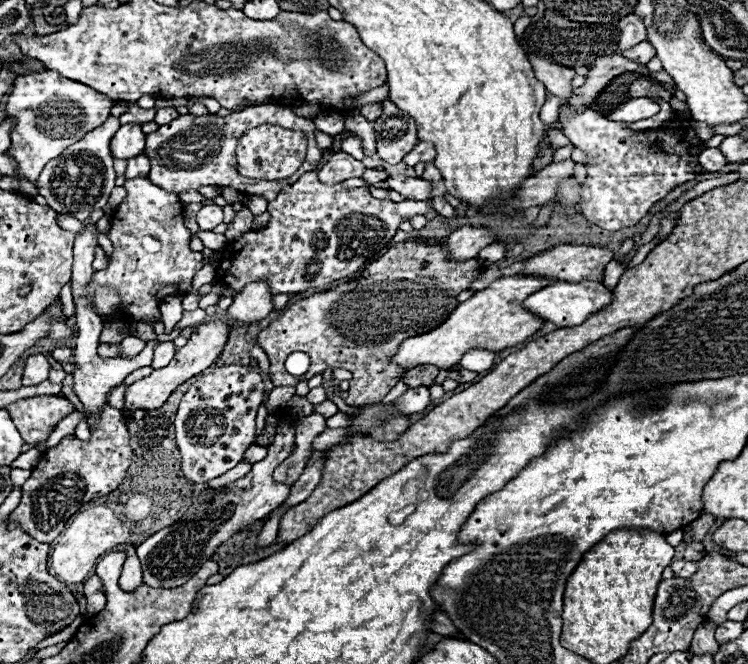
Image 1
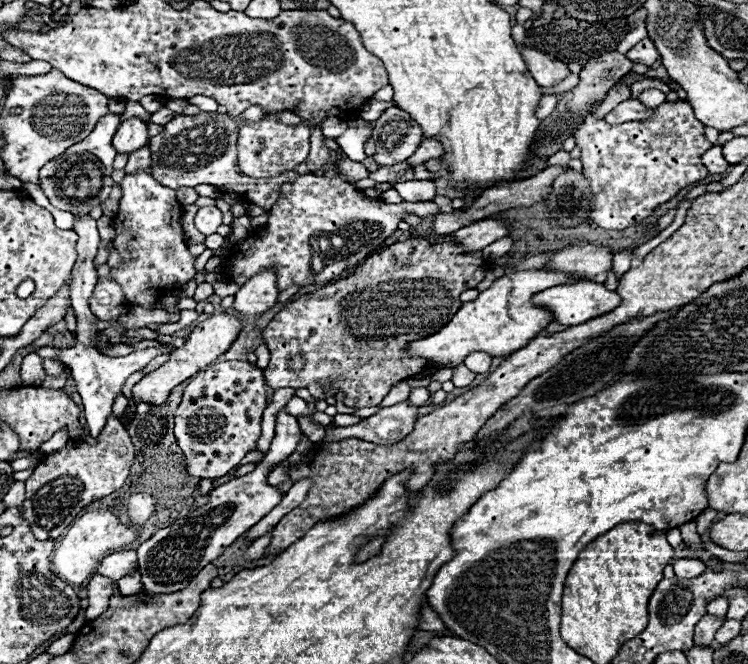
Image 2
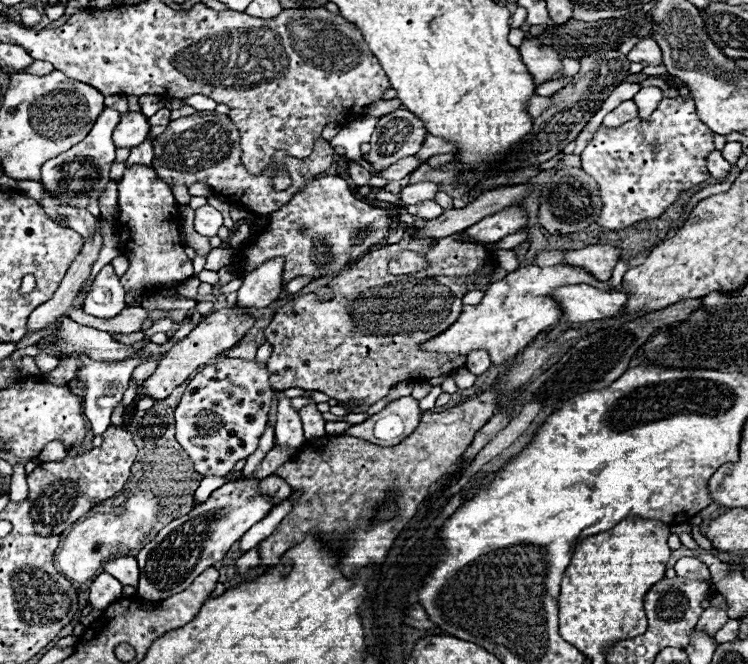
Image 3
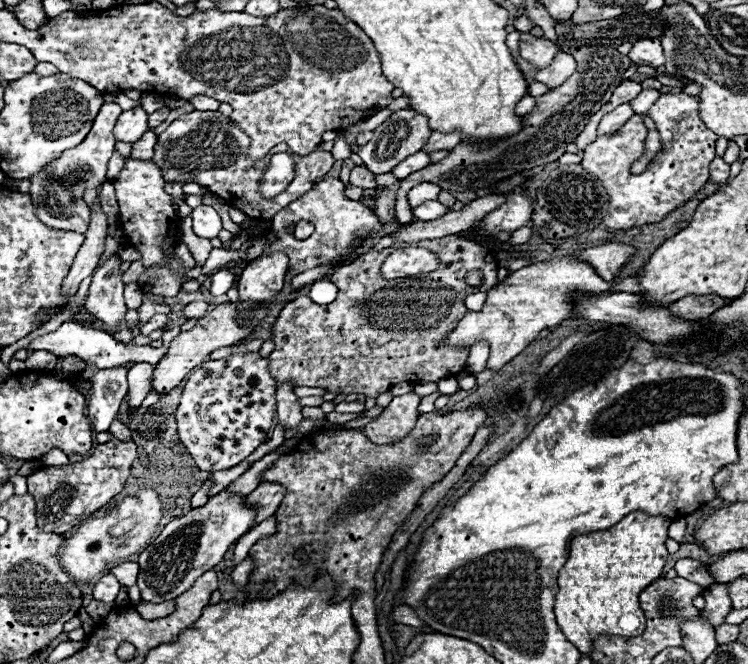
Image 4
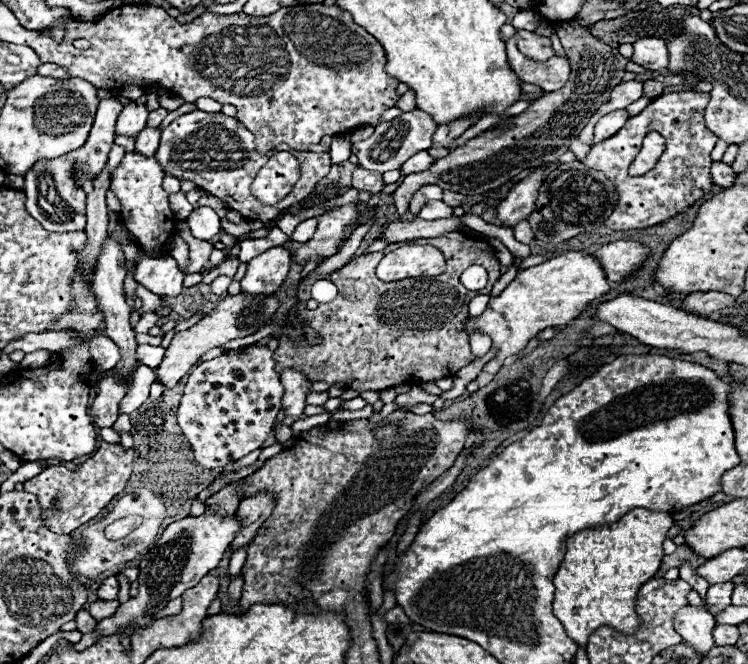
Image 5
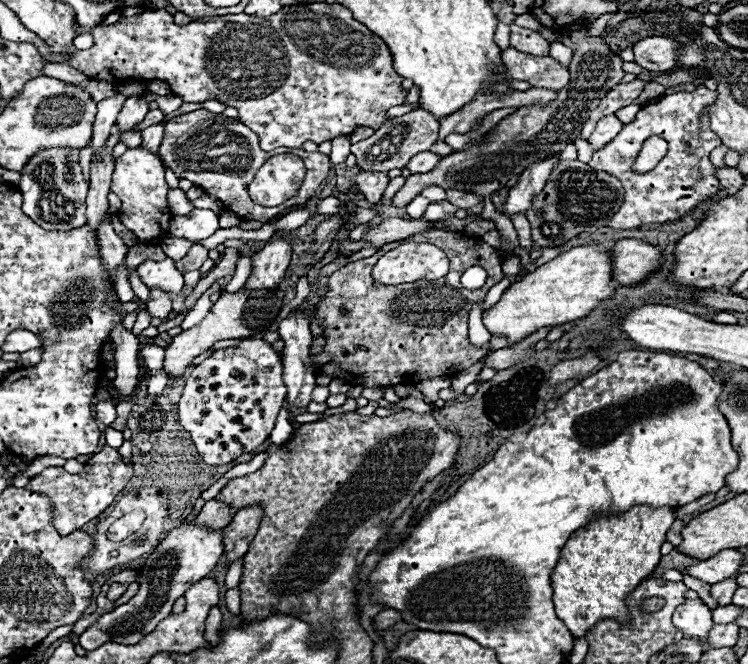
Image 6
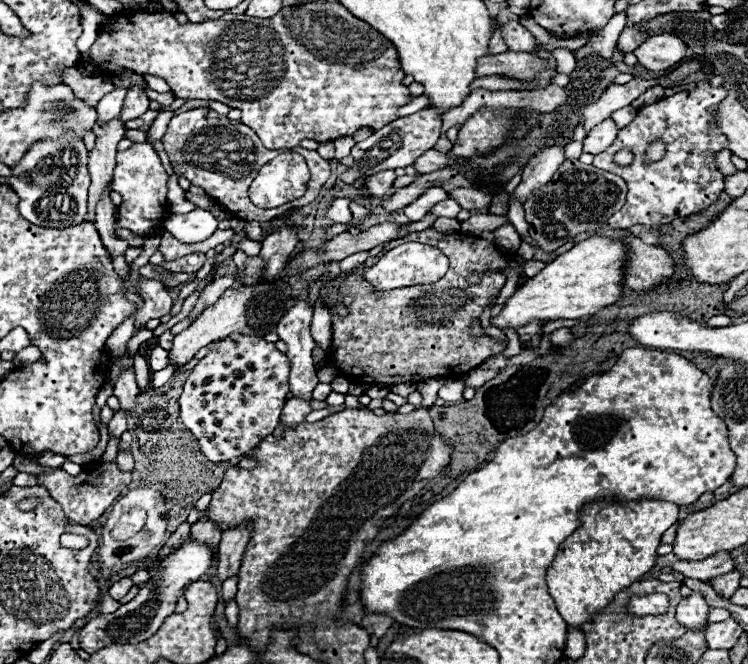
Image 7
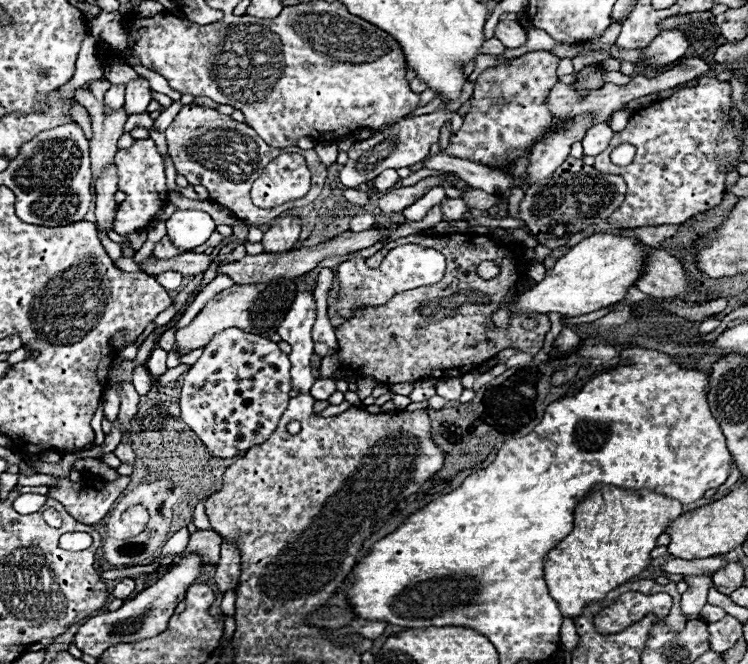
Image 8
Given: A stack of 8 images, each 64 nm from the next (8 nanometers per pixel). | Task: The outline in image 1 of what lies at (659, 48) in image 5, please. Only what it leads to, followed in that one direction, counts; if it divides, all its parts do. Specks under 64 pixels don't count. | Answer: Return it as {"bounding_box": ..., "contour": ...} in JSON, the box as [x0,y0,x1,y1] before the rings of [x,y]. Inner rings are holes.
{"bounding_box":[622,40,656,64],"contour":[[[644,40],[644,42],[628,48],[626,52],[622,52],[622,56],[630,58],[630,60],[634,60],[634,62],[638,62],[638,64],[648,64],[648,62],[656,56],[656,52],[654,52],[652,44],[650,44],[648,40]]]}

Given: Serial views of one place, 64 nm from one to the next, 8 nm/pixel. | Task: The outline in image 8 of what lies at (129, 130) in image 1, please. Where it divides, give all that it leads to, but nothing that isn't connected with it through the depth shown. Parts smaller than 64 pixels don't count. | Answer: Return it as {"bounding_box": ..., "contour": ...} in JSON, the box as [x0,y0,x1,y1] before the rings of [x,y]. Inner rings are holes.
{"bounding_box":[124,76,152,114],"contour":[[[142,76],[130,80],[126,84],[126,102],[124,108],[128,114],[138,114],[138,112],[146,112],[148,102],[152,100],[150,96],[150,82]]]}

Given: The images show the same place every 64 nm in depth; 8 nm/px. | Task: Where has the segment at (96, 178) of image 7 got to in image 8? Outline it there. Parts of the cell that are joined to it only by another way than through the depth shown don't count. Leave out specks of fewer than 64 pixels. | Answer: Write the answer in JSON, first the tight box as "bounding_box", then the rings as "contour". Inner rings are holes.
{"bounding_box":[74,80,128,180],"contour":[[[96,80],[90,90],[76,90],[74,100],[80,102],[88,114],[90,114],[90,124],[92,124],[92,140],[90,140],[90,158],[92,158],[92,172],[94,180],[102,172],[104,166],[108,166],[114,160],[114,154],[118,152],[118,138],[124,134],[124,122],[128,118],[124,108],[110,110],[104,106],[102,96],[104,90],[108,90],[108,82]]]}

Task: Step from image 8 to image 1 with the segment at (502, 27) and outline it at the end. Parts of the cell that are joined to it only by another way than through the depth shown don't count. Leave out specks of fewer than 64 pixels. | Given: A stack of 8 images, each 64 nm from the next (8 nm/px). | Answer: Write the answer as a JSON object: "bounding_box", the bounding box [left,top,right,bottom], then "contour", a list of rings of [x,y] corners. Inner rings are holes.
{"bounding_box":[528,54,574,100],"contour":[[[528,54],[528,60],[532,62],[534,74],[536,78],[546,86],[546,90],[552,96],[558,96],[562,100],[570,98],[572,88],[570,88],[570,80],[574,78],[574,70],[566,68],[566,66],[558,66],[556,62],[550,62],[546,58],[540,58],[536,54]]]}

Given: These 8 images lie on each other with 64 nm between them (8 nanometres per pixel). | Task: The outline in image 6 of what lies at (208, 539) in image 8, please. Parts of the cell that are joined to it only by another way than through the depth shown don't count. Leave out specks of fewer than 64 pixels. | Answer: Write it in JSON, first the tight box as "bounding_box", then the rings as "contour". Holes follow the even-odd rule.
{"bounding_box":[192,500,232,530],"contour":[[[208,500],[200,514],[192,520],[192,524],[196,526],[204,526],[204,528],[210,528],[210,530],[222,530],[224,526],[228,526],[232,520],[232,512],[226,504],[222,502],[216,502],[216,500]]]}

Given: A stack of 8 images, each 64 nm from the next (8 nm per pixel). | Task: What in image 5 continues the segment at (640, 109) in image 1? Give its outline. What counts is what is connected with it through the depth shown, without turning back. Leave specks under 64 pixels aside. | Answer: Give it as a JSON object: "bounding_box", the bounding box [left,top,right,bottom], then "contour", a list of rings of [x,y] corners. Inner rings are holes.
{"bounding_box":[594,110,628,144],"contour":[[[616,110],[616,112],[602,116],[596,124],[596,130],[594,130],[594,144],[598,144],[598,142],[610,138],[612,134],[616,134],[624,126],[626,120],[628,120],[628,116],[626,116],[624,110]]]}

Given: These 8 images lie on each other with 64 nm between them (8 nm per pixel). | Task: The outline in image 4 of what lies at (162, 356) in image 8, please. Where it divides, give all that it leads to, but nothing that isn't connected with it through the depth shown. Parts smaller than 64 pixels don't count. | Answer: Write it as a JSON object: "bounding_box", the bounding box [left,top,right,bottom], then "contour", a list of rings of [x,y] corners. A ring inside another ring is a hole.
{"bounding_box":[26,322,166,370],"contour":[[[64,322],[58,330],[38,336],[34,338],[26,350],[48,350],[56,356],[80,356],[84,362],[88,364],[96,364],[100,370],[106,368],[116,368],[120,364],[128,364],[128,362],[146,362],[156,366],[160,362],[160,358],[166,354],[166,346],[162,348],[152,348],[152,346],[124,346],[122,342],[116,342],[114,338],[110,338],[110,334],[106,334],[104,330],[96,330],[96,328],[84,328],[80,324],[74,322]]]}

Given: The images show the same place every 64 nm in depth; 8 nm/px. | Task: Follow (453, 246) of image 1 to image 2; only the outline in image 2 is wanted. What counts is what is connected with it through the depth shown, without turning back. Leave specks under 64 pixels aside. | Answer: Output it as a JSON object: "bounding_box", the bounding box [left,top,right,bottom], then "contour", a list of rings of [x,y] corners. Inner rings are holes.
{"bounding_box":[454,218,508,252],"contour":[[[486,218],[482,222],[474,222],[470,226],[464,226],[462,230],[456,230],[454,242],[464,246],[468,252],[470,250],[482,250],[488,244],[508,236],[508,224],[504,220],[496,218]]]}

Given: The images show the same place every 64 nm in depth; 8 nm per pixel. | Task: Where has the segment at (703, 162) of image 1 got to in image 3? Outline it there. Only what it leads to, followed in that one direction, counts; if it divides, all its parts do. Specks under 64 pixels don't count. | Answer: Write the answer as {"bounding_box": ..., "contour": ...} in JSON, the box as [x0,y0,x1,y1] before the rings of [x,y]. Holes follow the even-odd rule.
{"bounding_box":[708,152,730,180],"contour":[[[712,152],[710,156],[708,156],[708,172],[712,174],[712,178],[716,178],[716,180],[724,180],[726,176],[728,176],[728,172],[730,172],[730,162],[726,162],[724,158],[722,158],[722,154],[720,152]]]}

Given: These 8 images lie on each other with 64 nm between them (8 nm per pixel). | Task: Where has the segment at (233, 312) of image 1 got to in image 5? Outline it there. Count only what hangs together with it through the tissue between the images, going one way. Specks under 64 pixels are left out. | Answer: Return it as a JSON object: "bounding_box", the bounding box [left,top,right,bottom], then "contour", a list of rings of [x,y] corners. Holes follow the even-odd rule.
{"bounding_box":[242,244,292,294],"contour":[[[280,244],[248,262],[246,276],[242,278],[242,290],[248,294],[274,294],[286,280],[292,254]]]}

